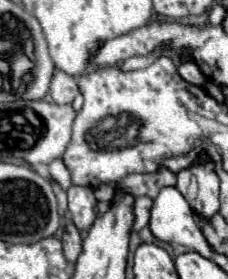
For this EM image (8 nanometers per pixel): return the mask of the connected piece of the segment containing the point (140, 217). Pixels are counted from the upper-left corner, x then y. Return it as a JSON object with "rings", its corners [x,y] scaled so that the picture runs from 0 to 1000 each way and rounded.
{"rings":[[[596,706],[596,728],[588,728],[588,828],[605,835],[614,821],[632,821],[658,792],[658,749],[667,749],[667,713],[658,706]]]}

